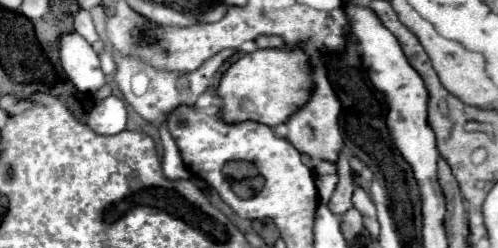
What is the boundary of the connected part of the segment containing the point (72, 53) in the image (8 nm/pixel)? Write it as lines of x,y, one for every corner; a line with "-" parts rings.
77,32
59,36
59,60
67,78
81,92
97,92
107,82
95,50

